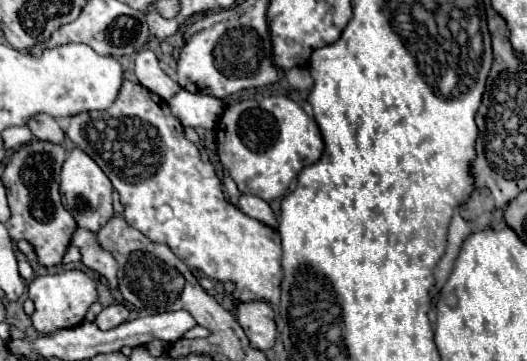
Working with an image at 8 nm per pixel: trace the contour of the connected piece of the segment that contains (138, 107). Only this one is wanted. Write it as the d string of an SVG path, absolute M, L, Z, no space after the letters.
M123 81L123 87L115 99L115 103L105 111L79 113L71 117L67 137L83 149L95 163L103 169L103 173L111 179L113 187L121 195L123 217L125 221L139 229L145 237L155 243L165 243L171 251L185 261L189 269L199 269L211 279L233 281L237 289L233 291L239 301L267 301L271 305L279 303L279 283L281 283L281 239L279 233L245 215L237 207L233 207L223 193L221 181L217 177L215 167L210 161L201 159L199 149L185 139L183 125L169 111L169 105L149 89L139 83Z

